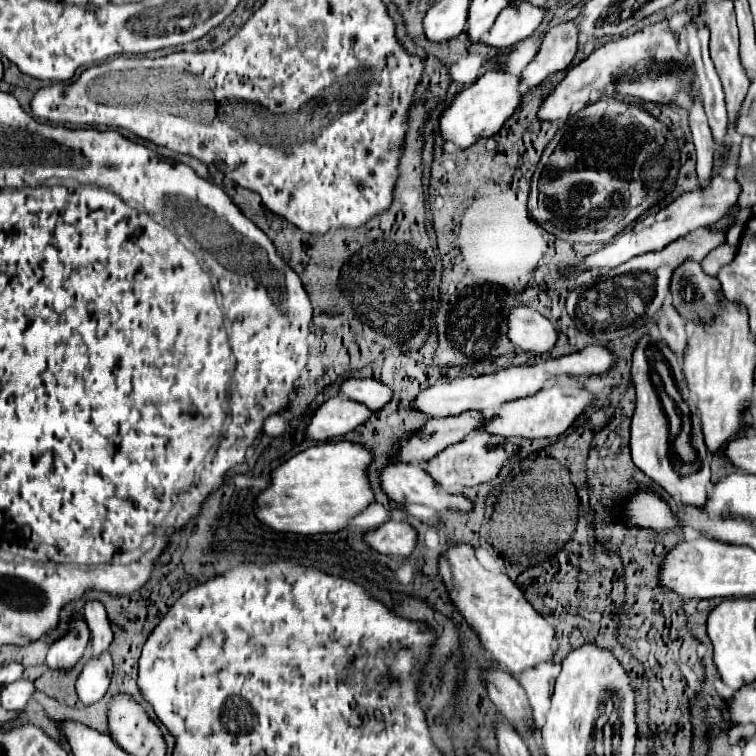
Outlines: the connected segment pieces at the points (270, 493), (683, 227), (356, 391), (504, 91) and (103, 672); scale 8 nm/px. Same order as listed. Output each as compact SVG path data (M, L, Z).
M331 440L315 444L271 472L265 490L255 498L255 516L261 524L275 532L317 534L317 530L341 530L347 520L373 502L373 492L365 478L365 468L373 462L371 454L357 444L345 440Z
M713 176L711 184L707 184L707 192L699 192L691 190L691 192L683 192L679 198L675 198L671 204L667 204L663 210L659 212L651 212L643 218L639 218L631 228L627 228L623 234L619 234L615 240L611 240L609 244L605 244L597 254L591 254L587 258L583 258L575 268L571 268L571 276L585 272L585 270L595 270L595 268L615 268L635 256L647 254L647 252L655 252L655 250L663 250L667 244L671 244L673 240L677 240L679 236L707 226L707 224L715 224L717 220L721 220L725 214L729 214L731 206L737 202L739 196L739 184L735 180L723 180L721 176Z
M347 378L339 386L339 394L359 400L359 404L367 404L371 410L377 410L391 400L391 390L379 380L371 378Z
M501 68L489 70L473 86L455 94L451 104L439 116L439 132L445 142L453 142L457 148L467 148L479 138L489 138L505 124L521 102L519 76L505 74Z
M103 652L103 656L93 656L81 670L77 678L77 694L85 706L99 702L111 682L113 674L113 662L109 652Z

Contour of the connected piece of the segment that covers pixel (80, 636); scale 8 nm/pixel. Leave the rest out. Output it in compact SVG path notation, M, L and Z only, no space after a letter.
M73 614L69 620L69 630L49 646L47 666L51 668L73 668L89 642L89 628L81 614Z

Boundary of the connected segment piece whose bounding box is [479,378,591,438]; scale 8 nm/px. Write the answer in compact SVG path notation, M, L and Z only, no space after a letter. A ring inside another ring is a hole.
M561 378L549 384L547 388L539 390L535 396L527 396L523 400L509 400L499 408L495 414L495 420L487 420L483 424L483 432L493 432L503 438L511 436L523 436L523 438L557 438L561 436L581 414L583 410L591 404L591 392L581 386L579 382L571 378Z

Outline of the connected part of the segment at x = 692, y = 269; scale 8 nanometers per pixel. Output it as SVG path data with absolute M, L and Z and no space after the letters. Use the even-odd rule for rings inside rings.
M685 262L671 280L673 306L685 320L711 320L717 308L717 292L721 284L717 278L705 274L699 262Z

